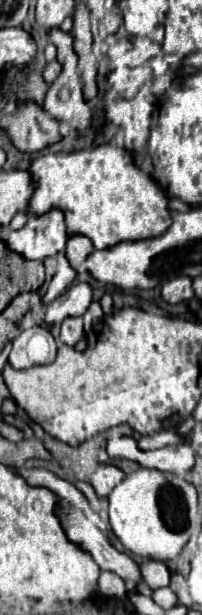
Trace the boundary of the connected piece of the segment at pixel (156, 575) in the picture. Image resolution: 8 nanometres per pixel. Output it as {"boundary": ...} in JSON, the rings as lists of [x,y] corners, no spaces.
{"boundary":[[[149,559],[149,561],[143,561],[139,563],[139,569],[141,569],[141,579],[151,587],[151,589],[157,589],[157,587],[167,587],[169,585],[169,579],[171,579],[171,573],[169,569],[155,561],[155,559]]]}

